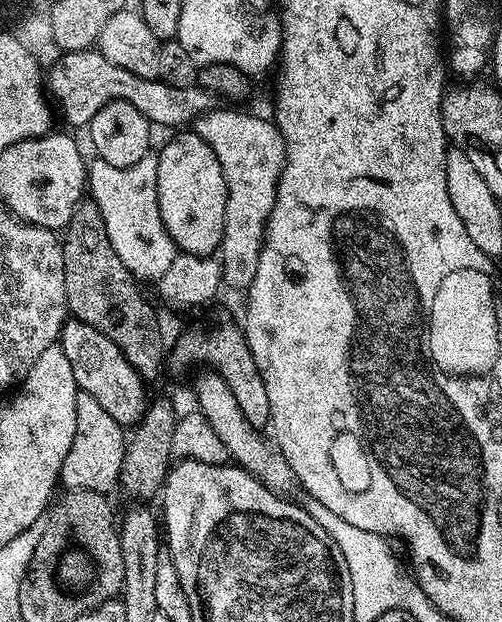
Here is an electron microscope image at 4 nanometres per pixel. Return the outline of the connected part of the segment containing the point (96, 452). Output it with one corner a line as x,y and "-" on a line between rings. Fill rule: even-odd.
79,392
78,431
74,436
68,459
64,461
61,484
66,485
67,490
87,489
107,495
113,494
112,491
117,487
118,481
123,480
122,464
126,458
128,437
122,433
125,433
123,426
119,425
109,410
96,399
92,399
92,395

